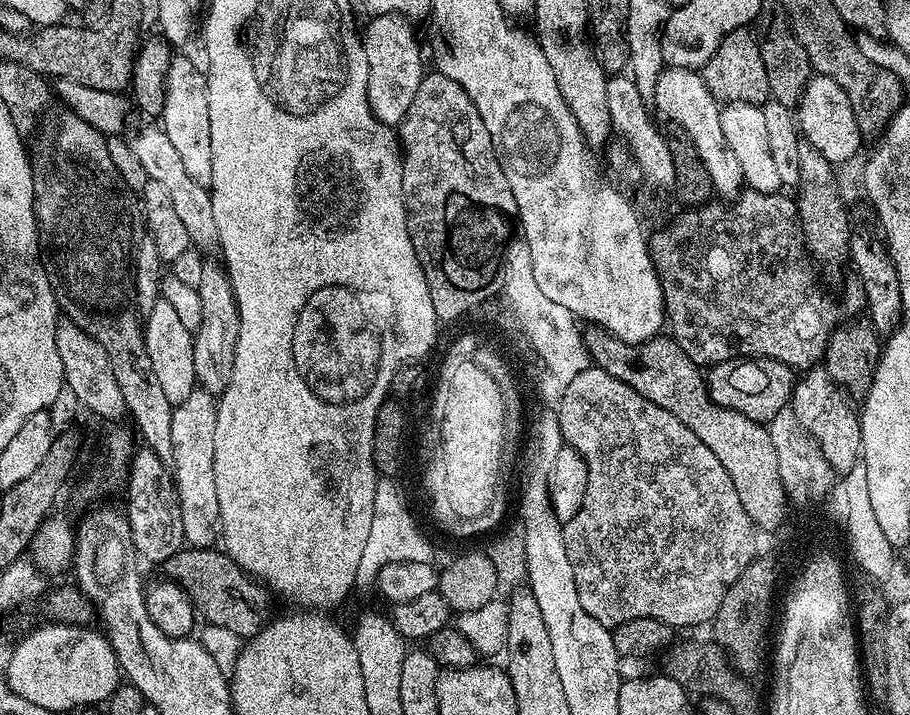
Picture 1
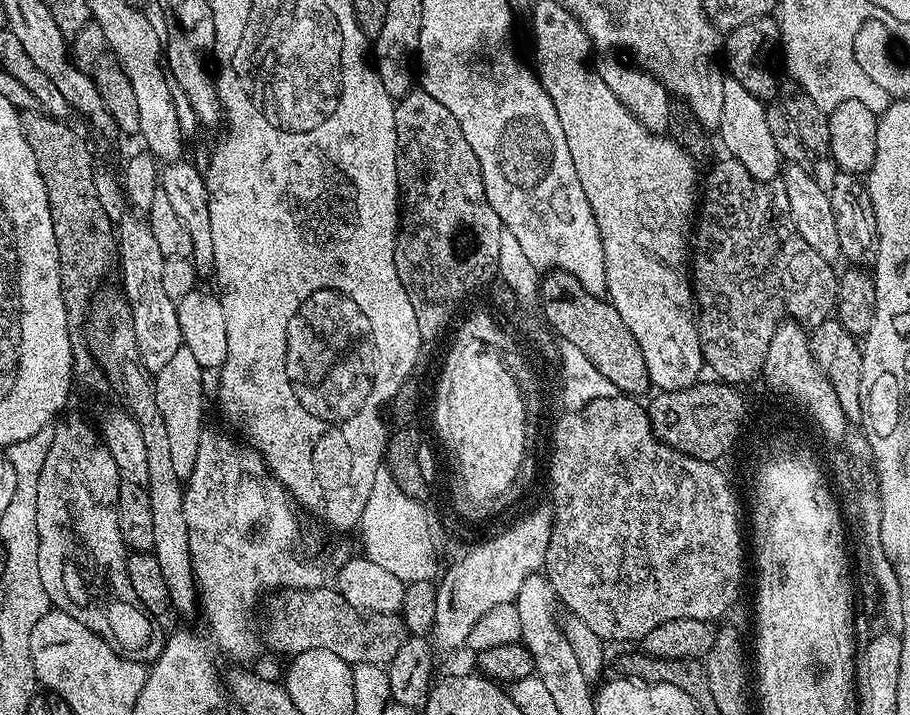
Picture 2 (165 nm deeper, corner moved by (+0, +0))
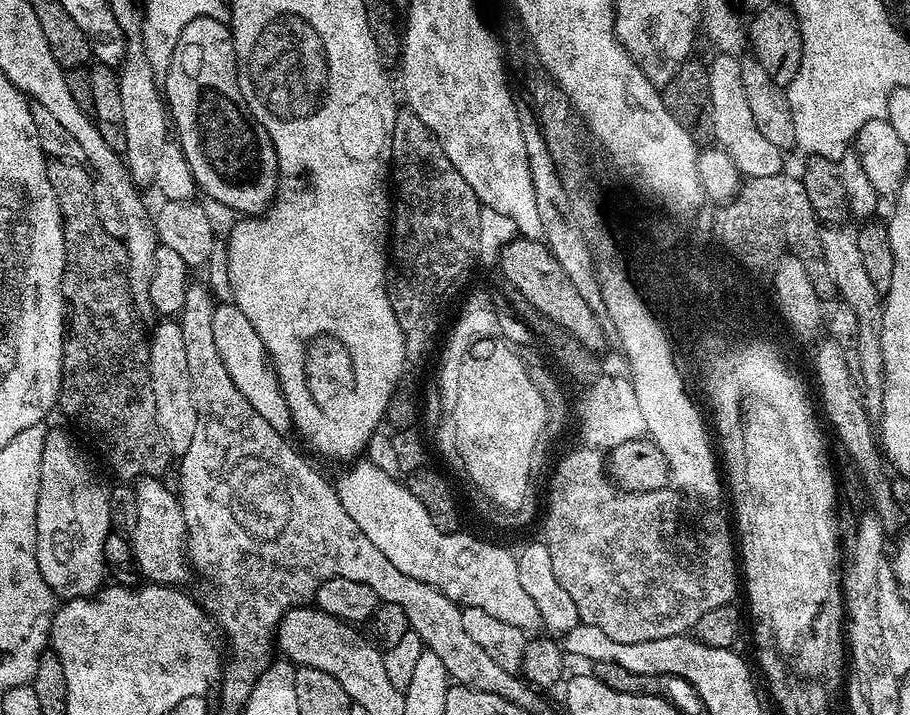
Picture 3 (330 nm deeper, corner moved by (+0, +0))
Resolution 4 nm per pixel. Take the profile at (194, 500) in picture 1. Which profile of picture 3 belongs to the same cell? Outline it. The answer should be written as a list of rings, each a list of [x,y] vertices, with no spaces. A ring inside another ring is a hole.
[[[164,318],[159,322],[161,324],[150,332],[148,342],[150,386],[154,390],[158,426],[164,431],[164,437],[173,457],[179,458],[186,454],[186,450],[190,450],[190,442],[194,438],[194,426],[198,426],[198,414],[194,410],[190,370],[186,363],[186,346],[182,339],[182,330],[175,319]]]

